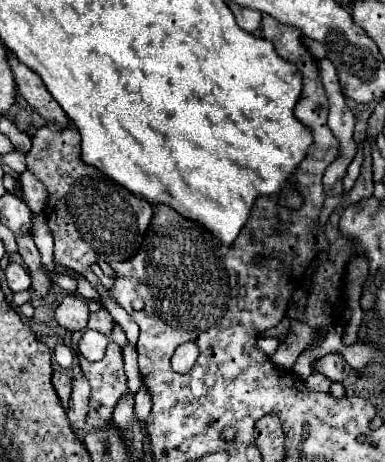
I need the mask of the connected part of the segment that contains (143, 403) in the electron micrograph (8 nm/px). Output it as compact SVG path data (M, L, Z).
M141 387L141 391L135 395L135 417L137 417L139 421L145 421L149 411L151 411L151 399L149 399L147 389Z

